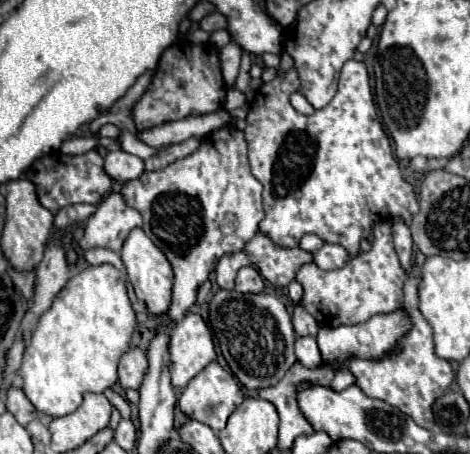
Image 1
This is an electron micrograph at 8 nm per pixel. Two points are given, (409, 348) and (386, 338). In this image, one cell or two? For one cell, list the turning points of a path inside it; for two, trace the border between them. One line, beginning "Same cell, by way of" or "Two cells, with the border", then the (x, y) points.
Two cells, with the border (352, 358), (380, 360), (396, 349), (400, 344), (400, 339), (408, 333), (410, 326), (408, 315), (405, 314), (403, 307)

